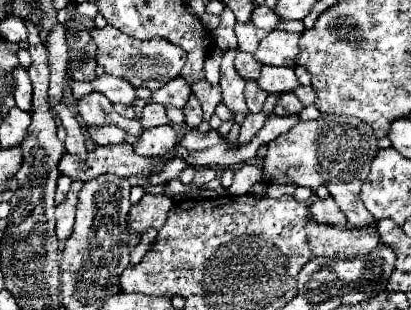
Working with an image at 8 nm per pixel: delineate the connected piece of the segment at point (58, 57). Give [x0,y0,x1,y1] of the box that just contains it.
[47,23,67,111]

